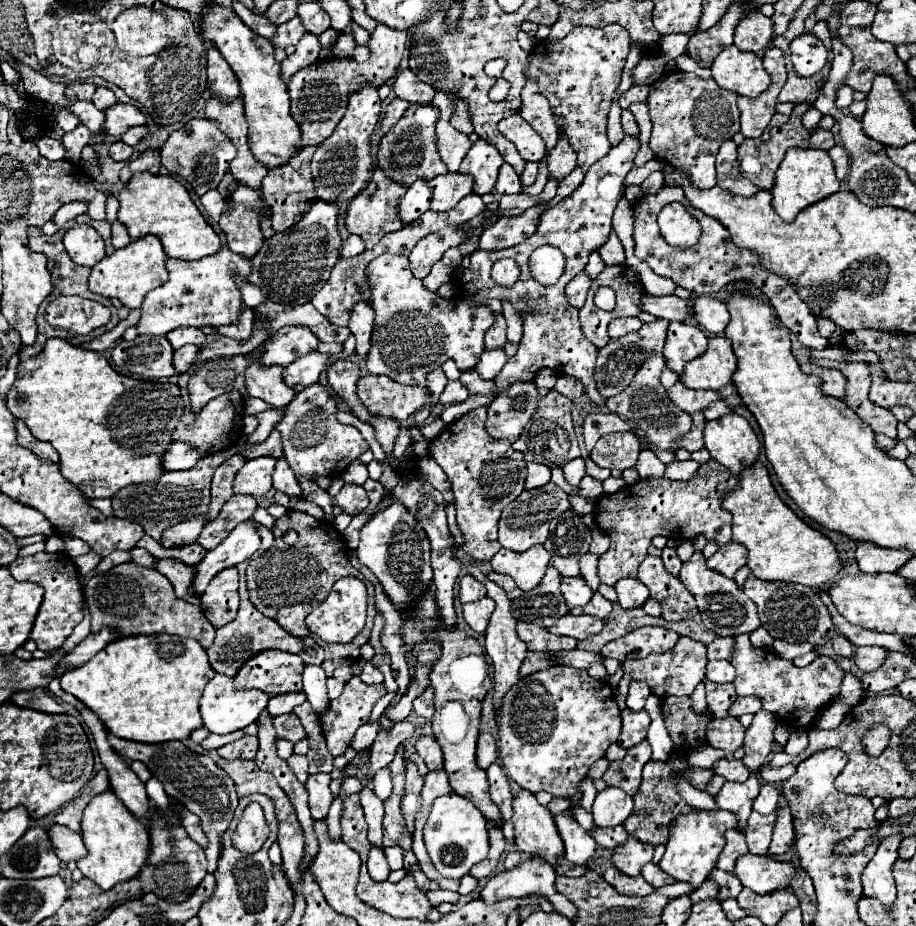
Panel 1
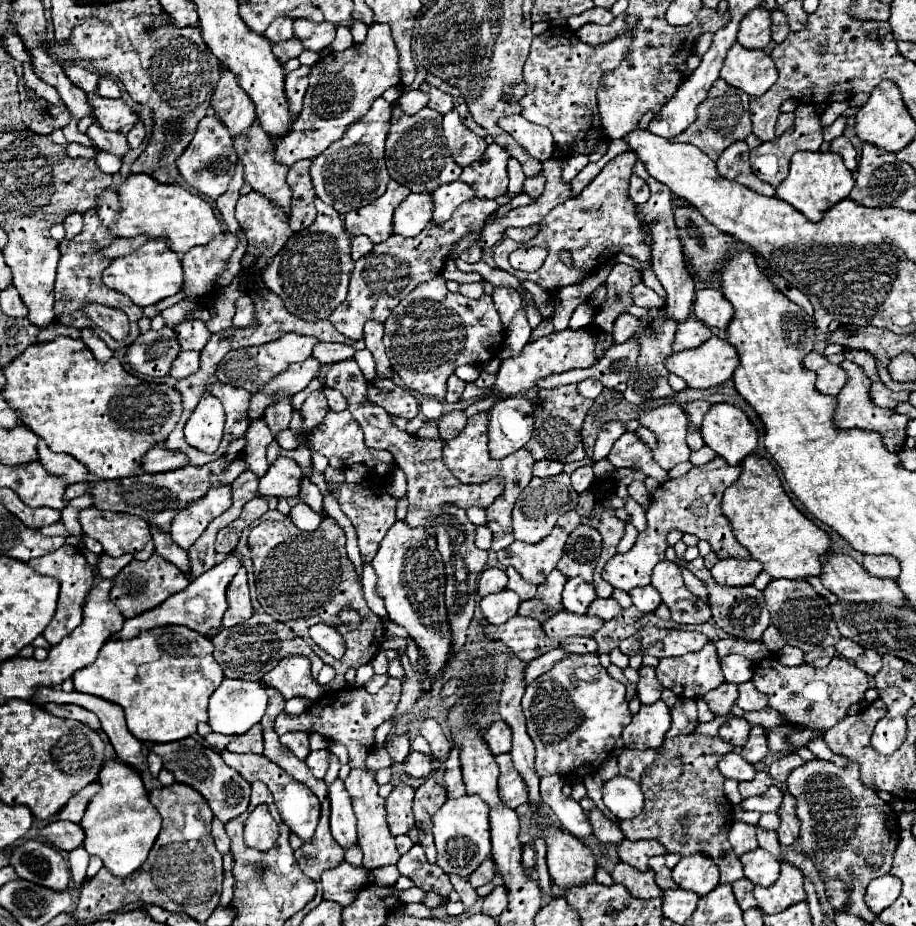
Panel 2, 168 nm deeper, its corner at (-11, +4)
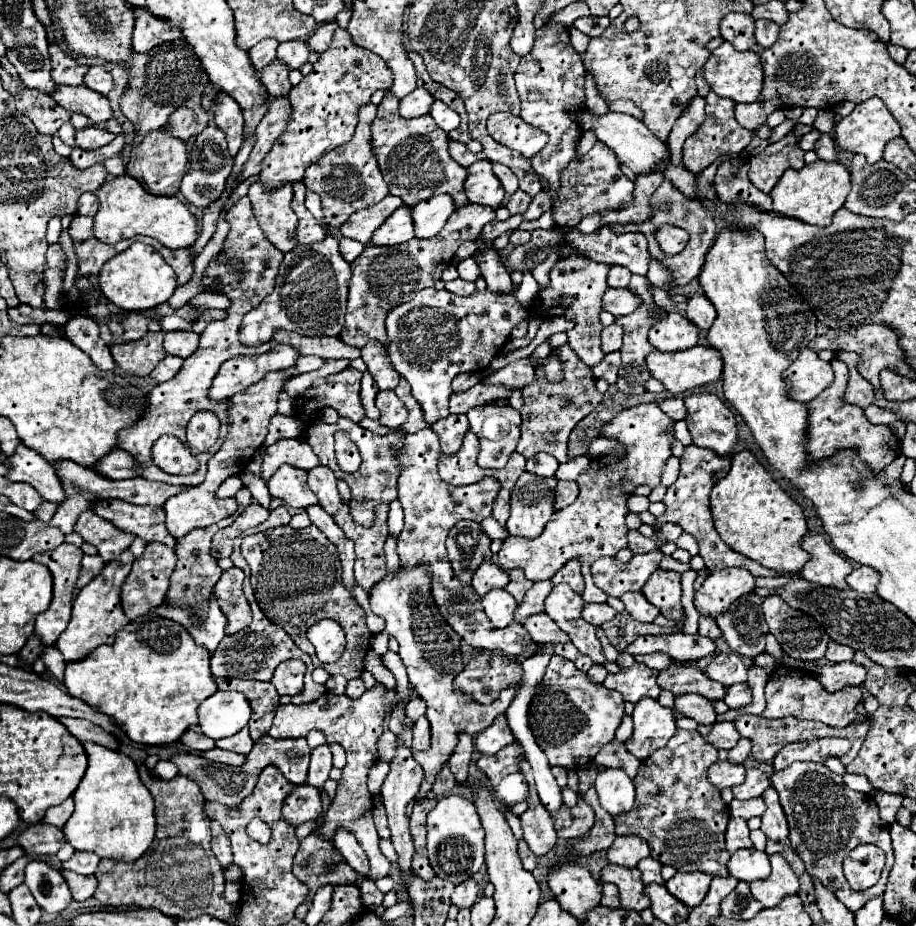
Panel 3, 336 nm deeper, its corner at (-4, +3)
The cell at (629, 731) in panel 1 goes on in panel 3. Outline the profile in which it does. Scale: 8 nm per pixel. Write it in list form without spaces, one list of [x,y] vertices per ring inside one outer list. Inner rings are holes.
[[[645,697],[635,705],[633,723],[635,731],[625,745],[637,759],[647,759],[653,751],[665,747],[677,731],[673,711],[651,697]]]

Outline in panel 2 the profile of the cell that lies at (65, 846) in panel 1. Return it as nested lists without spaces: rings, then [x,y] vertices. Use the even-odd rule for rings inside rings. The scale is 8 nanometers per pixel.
[[[64,820],[52,822],[40,834],[46,842],[66,852],[72,852],[84,844],[84,830],[74,822],[64,822]]]

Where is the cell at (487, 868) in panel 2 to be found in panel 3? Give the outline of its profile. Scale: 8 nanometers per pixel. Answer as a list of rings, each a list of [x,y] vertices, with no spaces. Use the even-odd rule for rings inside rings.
[[[469,879],[455,887],[455,891],[451,895],[451,903],[457,909],[471,909],[473,903],[477,901],[477,895],[479,895],[479,885],[475,883],[475,879]]]

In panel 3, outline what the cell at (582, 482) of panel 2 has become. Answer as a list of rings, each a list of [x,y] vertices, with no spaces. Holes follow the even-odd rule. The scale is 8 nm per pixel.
[[[559,481],[557,483],[557,493],[555,493],[555,501],[553,501],[553,507],[555,511],[571,505],[579,495],[579,487],[575,481]]]

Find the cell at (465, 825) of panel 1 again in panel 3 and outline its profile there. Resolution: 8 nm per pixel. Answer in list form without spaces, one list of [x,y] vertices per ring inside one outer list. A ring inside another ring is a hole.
[[[459,795],[441,797],[435,809],[427,815],[427,853],[435,875],[445,881],[451,881],[453,885],[471,879],[485,863],[483,837],[485,831],[481,827],[473,801]]]

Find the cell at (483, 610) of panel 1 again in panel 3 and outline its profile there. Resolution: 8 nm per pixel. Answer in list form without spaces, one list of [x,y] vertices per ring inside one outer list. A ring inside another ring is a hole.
[[[493,589],[483,597],[483,607],[491,623],[503,629],[513,623],[513,611],[517,607],[517,601],[505,589]]]

